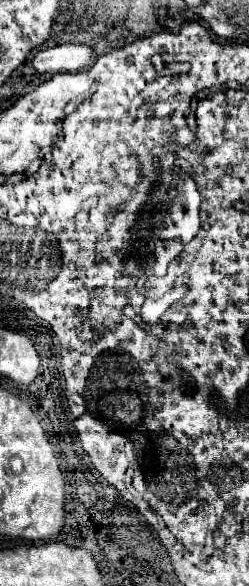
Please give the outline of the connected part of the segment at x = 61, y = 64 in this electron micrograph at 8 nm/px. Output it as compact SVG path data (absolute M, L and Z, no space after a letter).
M56 45L36 53L34 69L38 73L74 73L92 63L94 51L84 45Z

